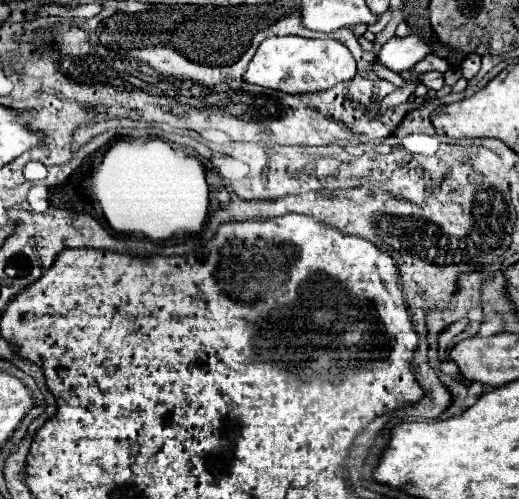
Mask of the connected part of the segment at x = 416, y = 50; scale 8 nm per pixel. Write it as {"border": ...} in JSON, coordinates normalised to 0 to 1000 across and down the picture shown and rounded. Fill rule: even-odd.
{"border":[[[790,68],[782,76],[759,72],[736,92],[732,108],[724,112],[724,124],[744,132],[748,140],[771,148],[778,140],[790,140],[825,104],[829,104],[829,96],[821,92],[821,84],[798,68]]]}

